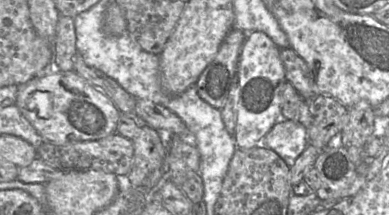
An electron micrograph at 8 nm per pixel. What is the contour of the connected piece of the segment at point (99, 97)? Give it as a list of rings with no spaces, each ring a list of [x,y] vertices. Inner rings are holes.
[[[48,69],[17,86],[16,104],[42,139],[56,145],[106,138],[116,132],[120,114],[107,95],[73,70]]]

